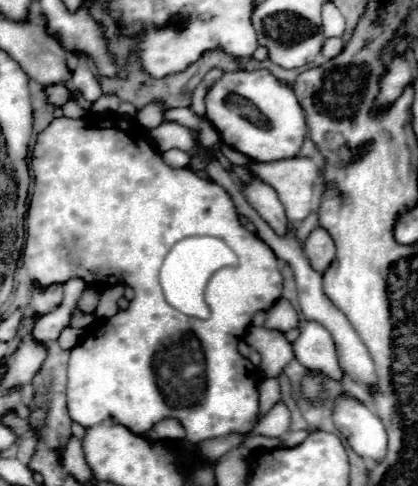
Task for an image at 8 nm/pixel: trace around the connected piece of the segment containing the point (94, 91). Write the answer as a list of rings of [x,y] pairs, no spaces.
[[[79,66],[73,74],[73,80],[71,84],[75,86],[75,90],[79,90],[83,94],[83,98],[87,102],[95,102],[103,92],[101,92],[101,86],[99,86],[99,80],[95,78],[95,74],[85,68],[85,66]]]

